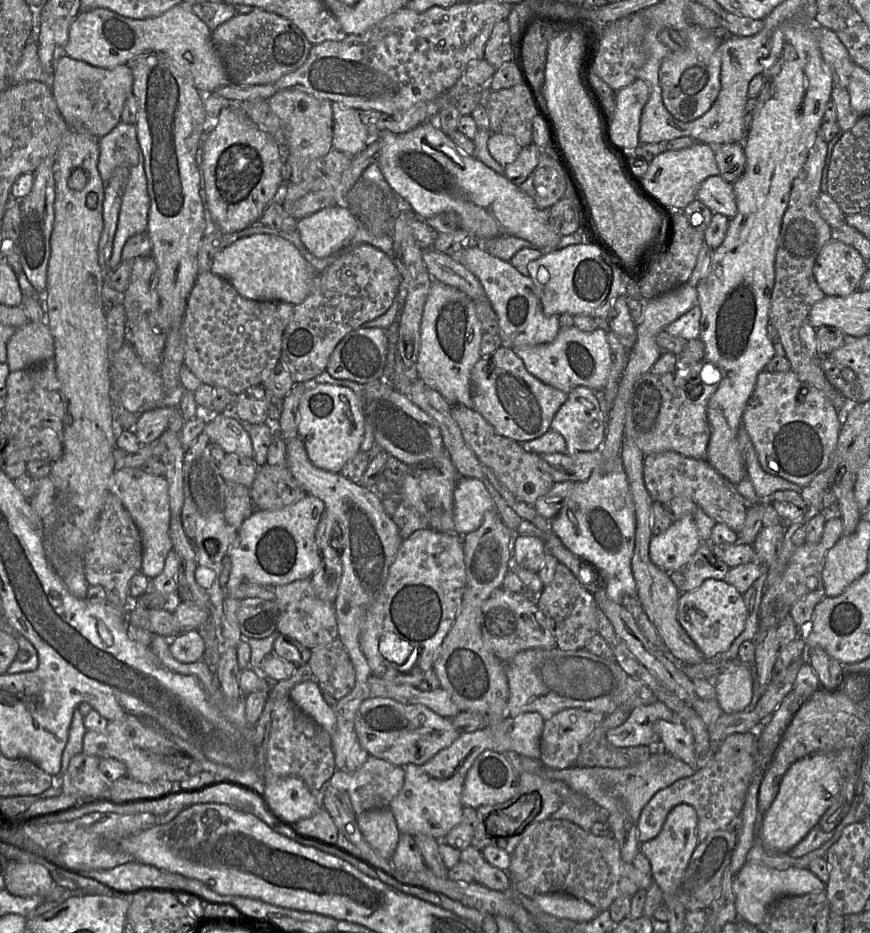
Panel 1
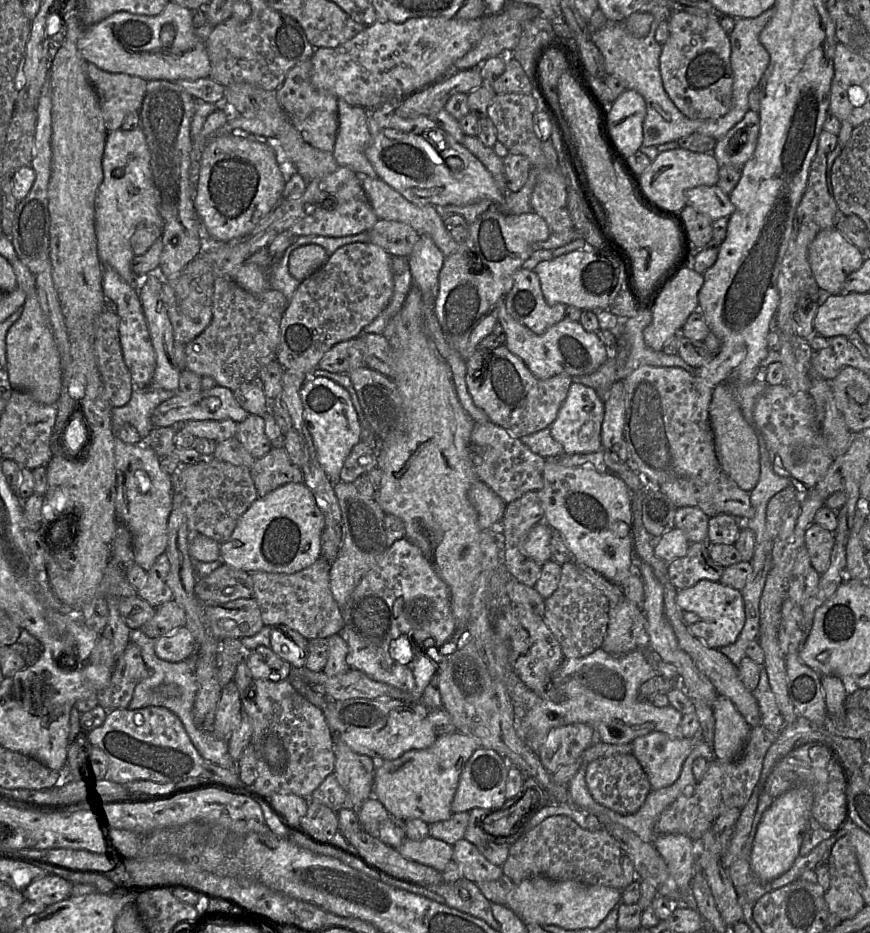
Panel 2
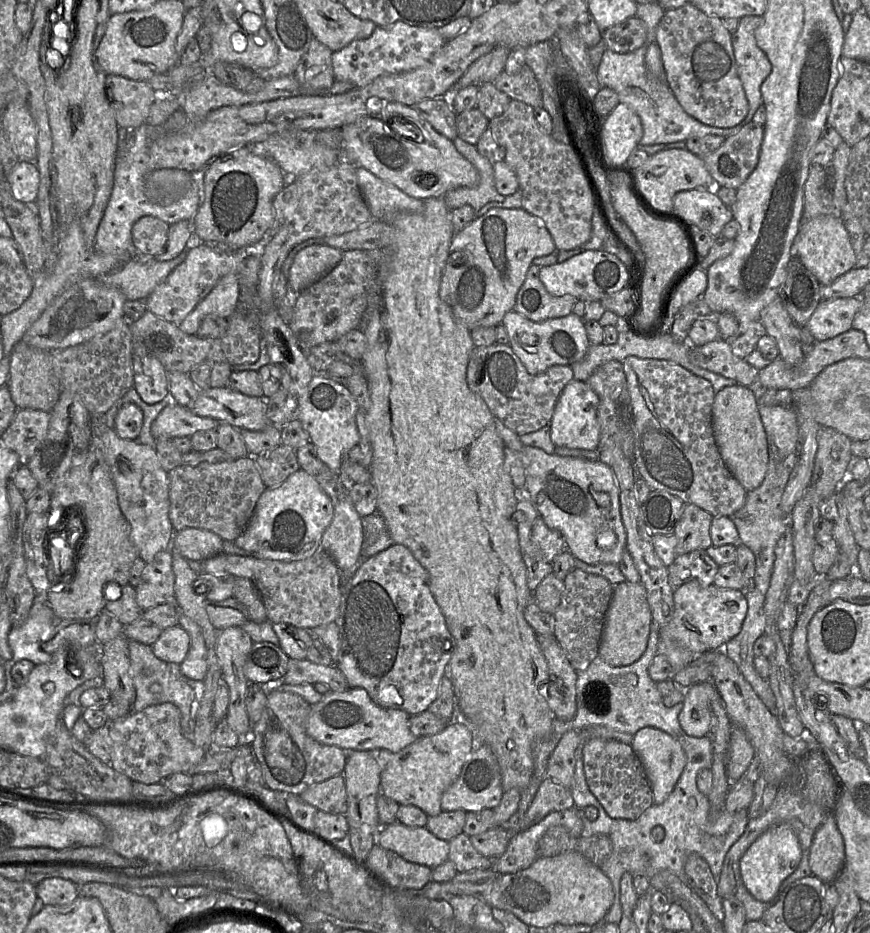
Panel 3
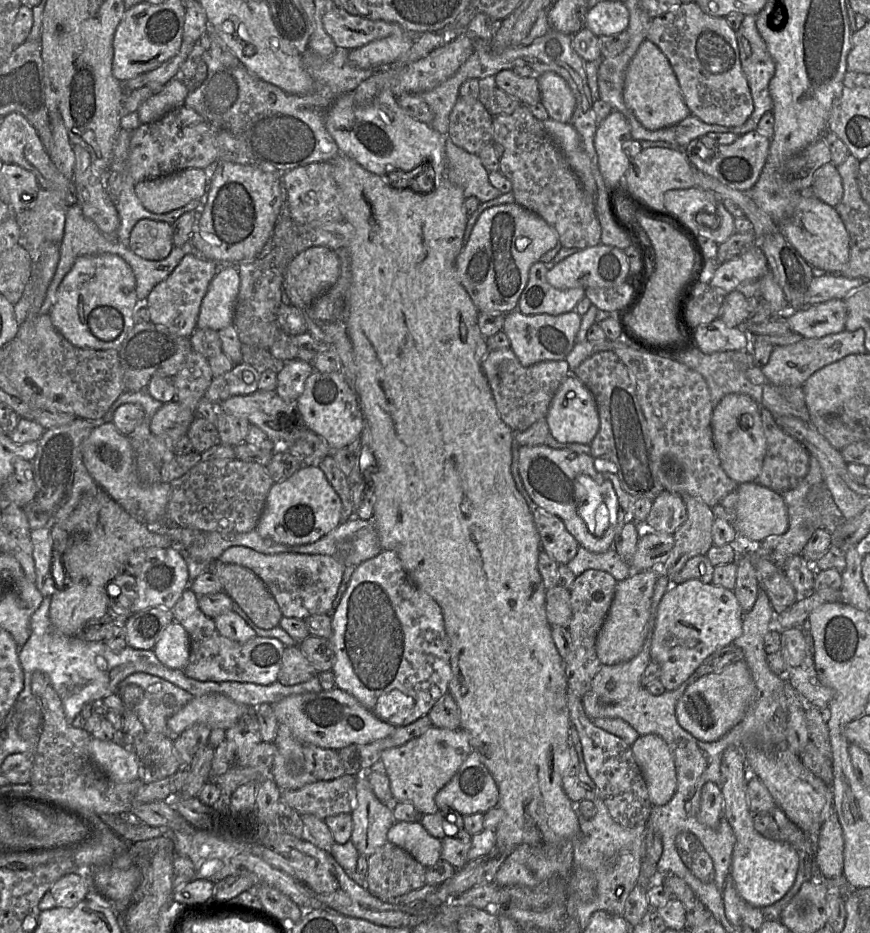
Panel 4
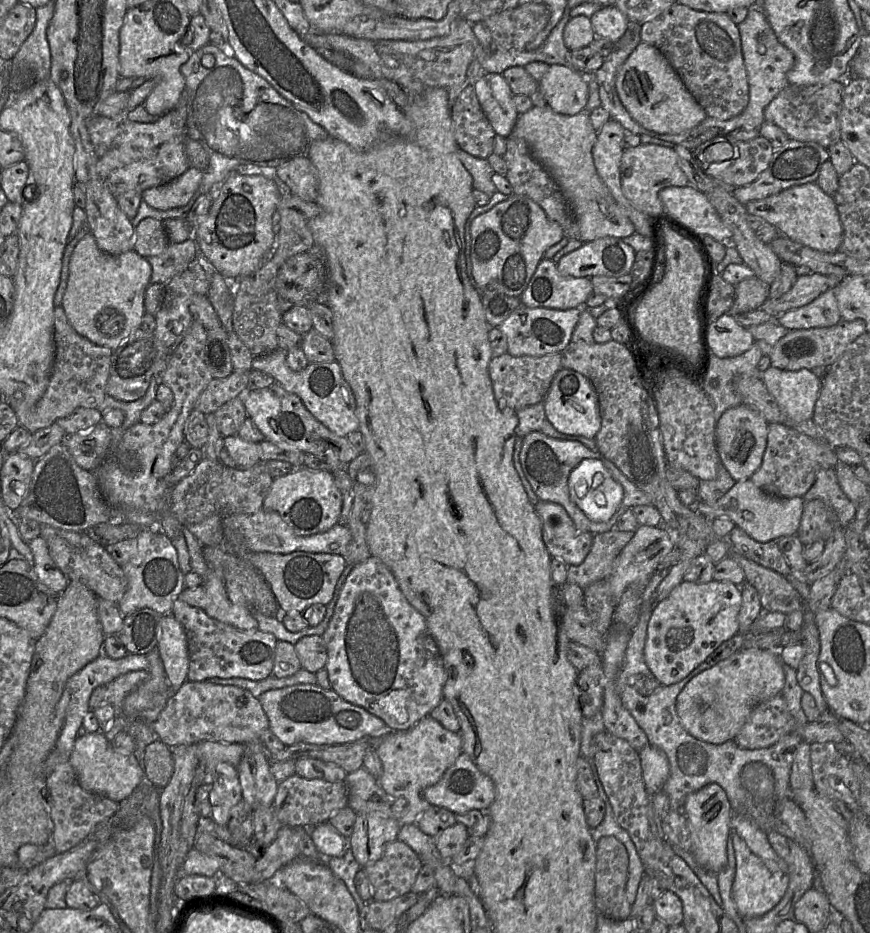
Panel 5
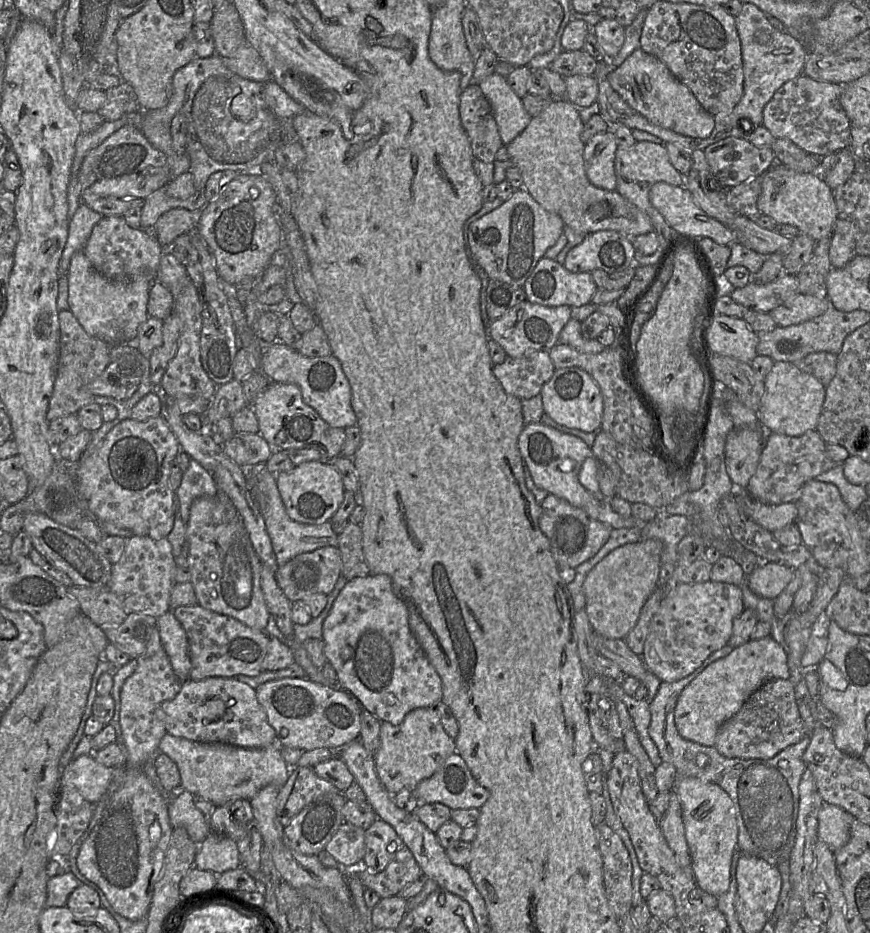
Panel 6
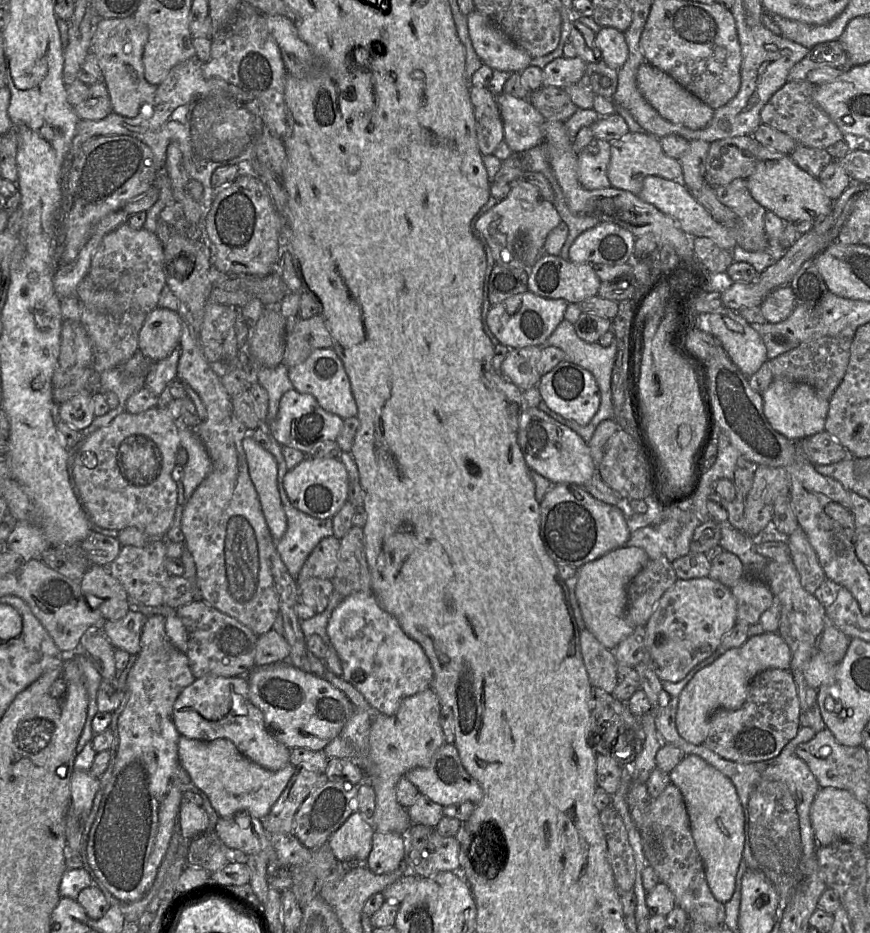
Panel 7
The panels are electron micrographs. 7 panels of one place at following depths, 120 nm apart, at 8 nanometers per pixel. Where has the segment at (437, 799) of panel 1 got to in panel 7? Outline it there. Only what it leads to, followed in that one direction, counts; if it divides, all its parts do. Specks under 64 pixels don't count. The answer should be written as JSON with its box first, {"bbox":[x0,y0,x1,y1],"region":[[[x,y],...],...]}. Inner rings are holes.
{"bbox":[366,687,445,834],"region":[[[429,687],[404,698],[394,715],[374,713],[369,732],[366,778],[376,796],[375,811],[370,821],[375,831],[405,834],[412,824],[407,809],[397,801],[396,786],[409,770],[426,766],[435,751],[445,743],[439,723],[440,708],[438,696]]]}

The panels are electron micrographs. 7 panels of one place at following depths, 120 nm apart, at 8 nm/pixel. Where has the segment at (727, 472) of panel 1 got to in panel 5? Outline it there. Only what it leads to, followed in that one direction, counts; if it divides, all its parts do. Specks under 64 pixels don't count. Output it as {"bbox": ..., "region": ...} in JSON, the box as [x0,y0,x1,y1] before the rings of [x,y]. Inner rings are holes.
{"bbox":[716,403,768,482],"region":[[[743,403],[727,409],[716,422],[716,449],[720,461],[736,482],[750,479],[760,467],[767,444],[768,425],[761,414]]]}

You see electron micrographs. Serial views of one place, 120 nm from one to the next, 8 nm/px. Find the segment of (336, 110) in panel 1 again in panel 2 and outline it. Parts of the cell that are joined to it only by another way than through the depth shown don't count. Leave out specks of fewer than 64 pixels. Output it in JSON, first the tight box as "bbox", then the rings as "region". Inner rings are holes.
{"bbox":[332,99,378,178],"region":[[[339,99],[339,127],[332,154],[339,166],[348,167],[359,176],[378,178],[365,154],[372,140],[368,127],[370,111]]]}

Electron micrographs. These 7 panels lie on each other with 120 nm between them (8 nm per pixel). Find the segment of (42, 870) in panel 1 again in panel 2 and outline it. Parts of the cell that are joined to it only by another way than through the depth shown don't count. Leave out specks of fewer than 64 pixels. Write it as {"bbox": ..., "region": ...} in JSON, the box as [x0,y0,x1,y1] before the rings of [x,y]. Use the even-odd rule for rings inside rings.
{"bbox":[22,875,72,906],"region":[[[47,875],[30,883],[22,893],[26,900],[49,906],[70,897],[72,883],[56,876]]]}

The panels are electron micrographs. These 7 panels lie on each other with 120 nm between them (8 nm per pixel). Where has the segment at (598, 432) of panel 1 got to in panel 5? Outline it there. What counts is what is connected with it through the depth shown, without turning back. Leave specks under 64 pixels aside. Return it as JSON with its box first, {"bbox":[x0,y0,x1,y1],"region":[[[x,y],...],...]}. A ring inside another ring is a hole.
{"bbox":[543,369,601,438],"region":[[[560,369],[552,380],[543,405],[546,418],[563,434],[595,438],[600,430],[601,415],[597,393],[591,382],[579,372]]]}

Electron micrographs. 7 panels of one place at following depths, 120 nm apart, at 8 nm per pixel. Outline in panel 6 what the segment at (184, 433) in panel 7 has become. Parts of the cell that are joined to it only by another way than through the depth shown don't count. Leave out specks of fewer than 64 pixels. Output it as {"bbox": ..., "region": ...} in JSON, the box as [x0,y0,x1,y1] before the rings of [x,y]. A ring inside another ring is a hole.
{"bbox":[177,458,218,525],"region":[[[191,458],[188,469],[183,472],[177,494],[180,515],[183,523],[187,525],[193,501],[200,497],[217,497],[218,488],[212,475],[199,462]]]}

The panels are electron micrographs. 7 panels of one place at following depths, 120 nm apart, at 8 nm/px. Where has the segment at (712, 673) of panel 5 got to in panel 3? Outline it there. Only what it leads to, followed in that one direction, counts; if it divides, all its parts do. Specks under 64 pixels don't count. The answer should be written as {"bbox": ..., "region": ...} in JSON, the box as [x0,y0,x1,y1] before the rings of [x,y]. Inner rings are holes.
{"bbox":[678,681,717,737],"region":[[[712,681],[697,683],[684,692],[684,705],[678,718],[684,732],[692,737],[703,737],[710,733],[710,703],[717,689]]]}

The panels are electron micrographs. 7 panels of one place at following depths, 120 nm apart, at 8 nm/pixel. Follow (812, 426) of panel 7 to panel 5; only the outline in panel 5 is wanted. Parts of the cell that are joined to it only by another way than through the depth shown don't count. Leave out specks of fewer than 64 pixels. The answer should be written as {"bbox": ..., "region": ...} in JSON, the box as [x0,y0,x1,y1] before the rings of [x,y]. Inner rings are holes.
{"bbox":[761,366,822,424],"region":[[[773,366],[761,374],[768,392],[789,422],[797,424],[812,419],[822,379],[808,369],[786,371]]]}

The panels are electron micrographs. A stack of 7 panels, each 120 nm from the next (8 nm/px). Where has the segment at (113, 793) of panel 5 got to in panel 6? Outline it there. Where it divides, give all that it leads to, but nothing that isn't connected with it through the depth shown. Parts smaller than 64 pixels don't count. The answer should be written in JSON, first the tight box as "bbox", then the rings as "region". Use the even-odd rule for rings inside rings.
{"bbox":[62,753,114,803],"region":[[[94,753],[73,758],[62,772],[63,782],[73,785],[92,803],[107,794],[113,778],[114,769],[97,762]]]}

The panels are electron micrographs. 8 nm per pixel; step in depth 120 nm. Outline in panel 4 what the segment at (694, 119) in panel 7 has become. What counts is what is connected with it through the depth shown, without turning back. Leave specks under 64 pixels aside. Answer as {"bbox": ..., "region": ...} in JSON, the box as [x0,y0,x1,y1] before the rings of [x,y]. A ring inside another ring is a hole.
{"bbox":[623,40,691,130],"region":[[[648,40],[641,43],[628,65],[623,99],[638,121],[648,130],[659,130],[675,125],[691,115],[668,59]]]}

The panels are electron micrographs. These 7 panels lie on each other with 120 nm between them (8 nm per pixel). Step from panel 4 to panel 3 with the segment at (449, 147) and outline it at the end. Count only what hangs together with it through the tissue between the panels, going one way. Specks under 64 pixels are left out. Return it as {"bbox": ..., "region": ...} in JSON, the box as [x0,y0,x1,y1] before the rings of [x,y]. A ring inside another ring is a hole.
{"bbox":[443,136,505,215],"region":[[[459,136],[452,140],[456,149],[478,171],[479,181],[473,187],[458,187],[448,191],[443,197],[450,210],[470,205],[475,215],[489,202],[502,202],[505,196],[500,194],[495,186],[493,164],[479,153],[476,145],[462,140]]]}

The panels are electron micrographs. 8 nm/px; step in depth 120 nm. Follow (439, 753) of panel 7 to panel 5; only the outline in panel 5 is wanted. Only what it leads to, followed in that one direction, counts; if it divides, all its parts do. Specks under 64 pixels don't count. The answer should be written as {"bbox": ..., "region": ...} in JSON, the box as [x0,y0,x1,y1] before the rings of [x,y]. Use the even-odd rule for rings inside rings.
{"bbox":[423,752,495,814],"region":[[[462,752],[436,784],[424,789],[423,797],[431,805],[446,808],[454,814],[473,809],[486,812],[495,799],[495,786],[492,779],[482,773],[471,758]]]}

